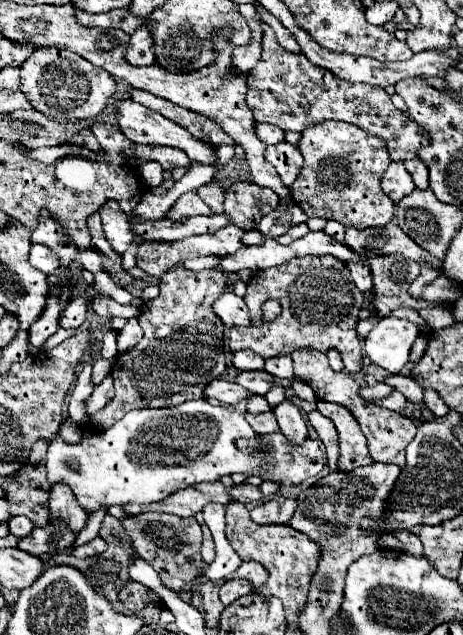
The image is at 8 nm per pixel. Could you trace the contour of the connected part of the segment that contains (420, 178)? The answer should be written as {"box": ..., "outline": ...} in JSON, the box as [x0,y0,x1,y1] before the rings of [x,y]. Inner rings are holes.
{"box":[405,158,429,190],"outline":[[[417,158],[407,160],[405,168],[413,176],[413,182],[415,182],[417,188],[421,188],[421,190],[429,188],[429,170],[427,170],[427,166],[421,160],[417,160]]]}

